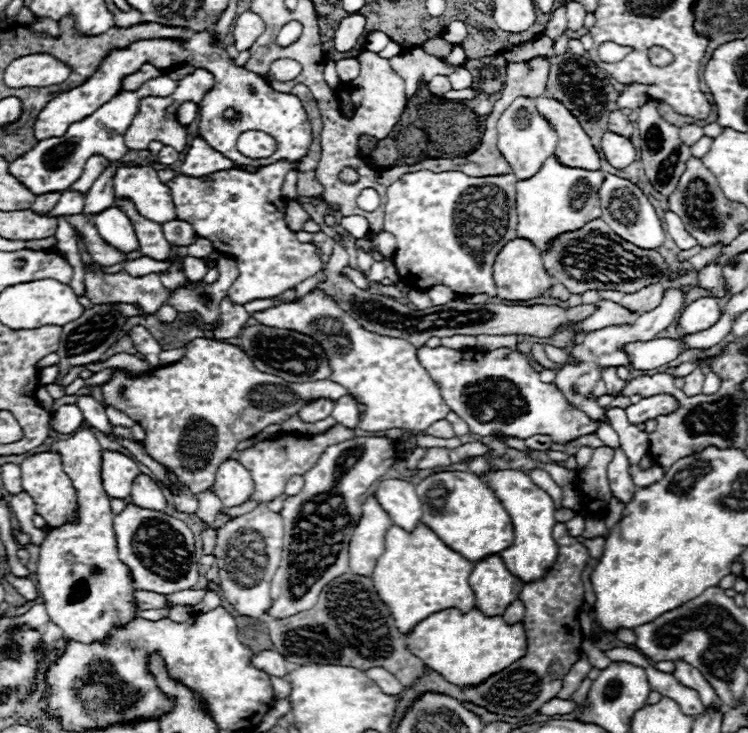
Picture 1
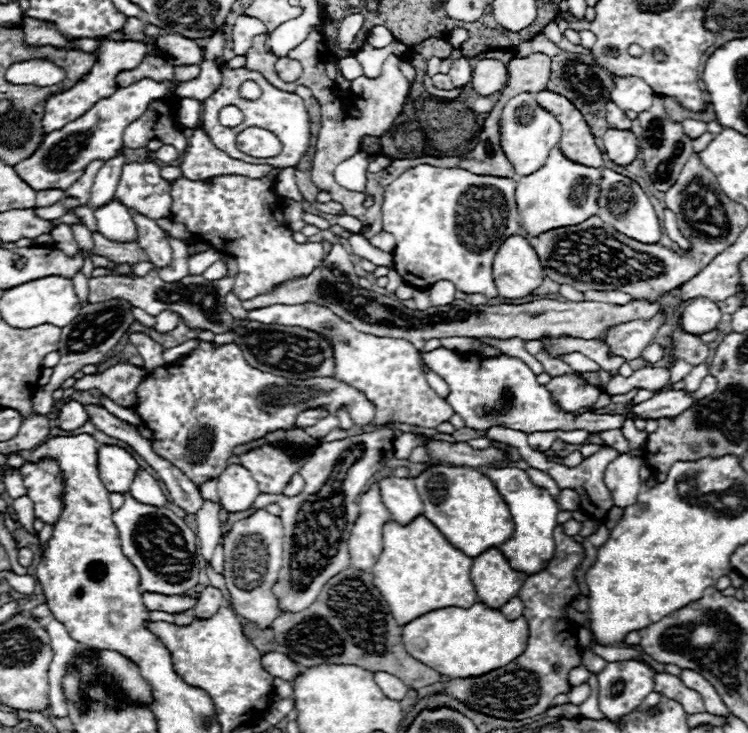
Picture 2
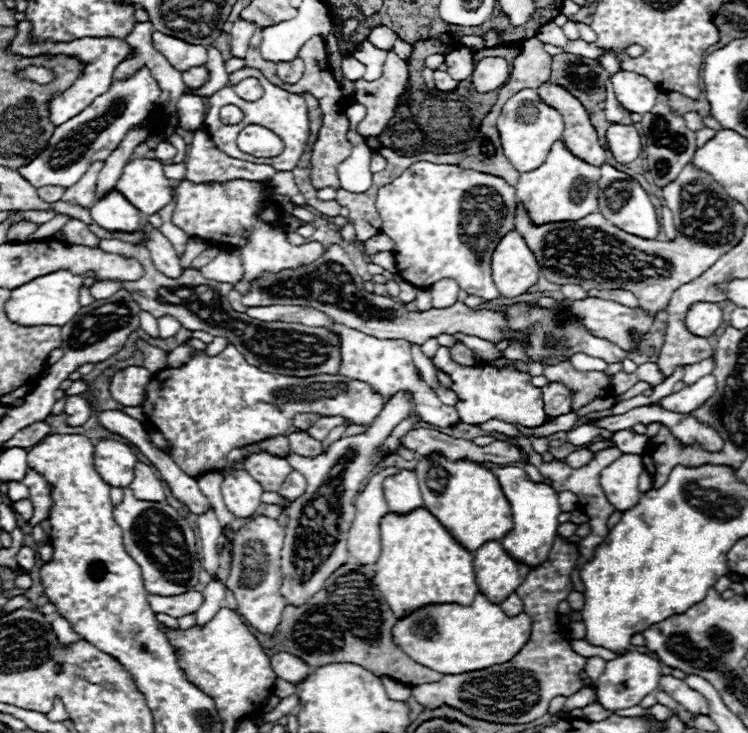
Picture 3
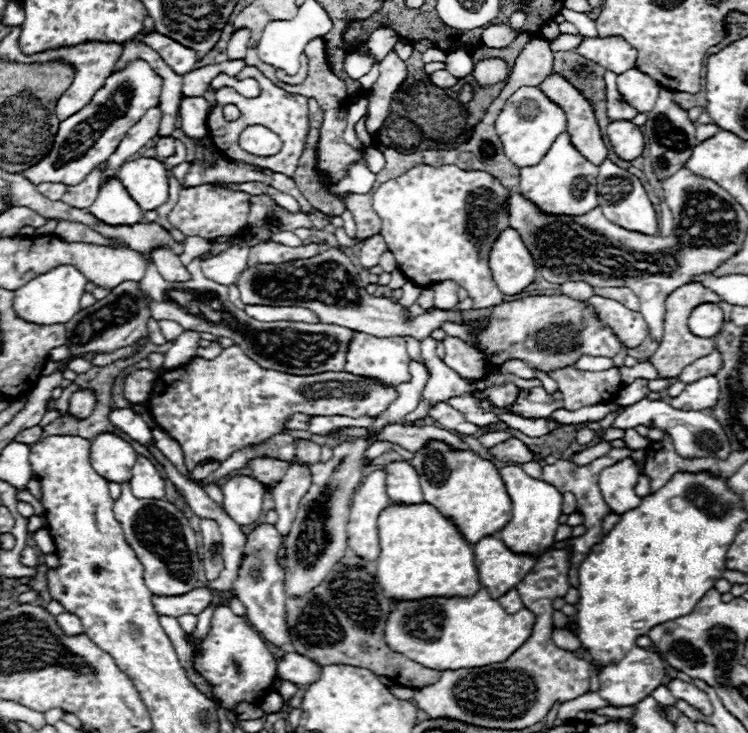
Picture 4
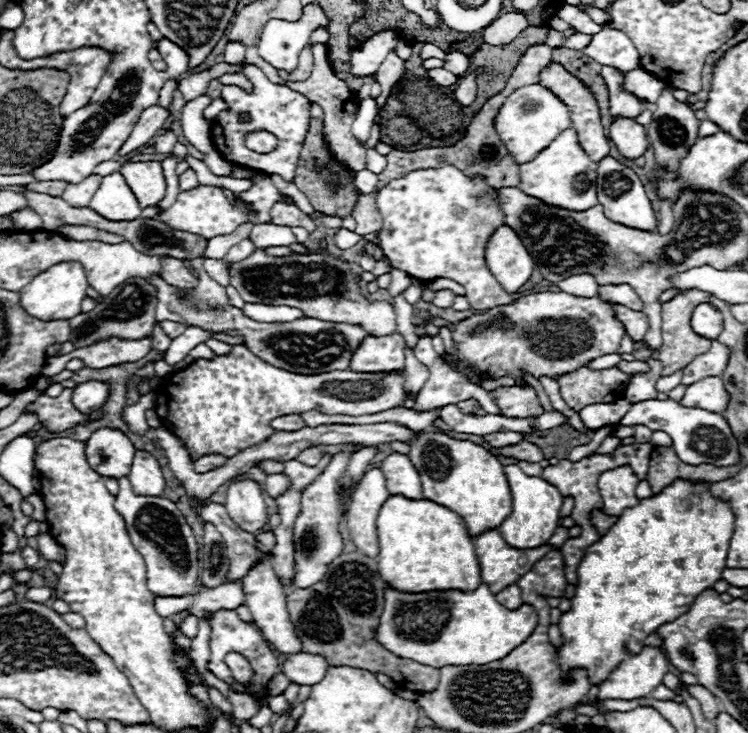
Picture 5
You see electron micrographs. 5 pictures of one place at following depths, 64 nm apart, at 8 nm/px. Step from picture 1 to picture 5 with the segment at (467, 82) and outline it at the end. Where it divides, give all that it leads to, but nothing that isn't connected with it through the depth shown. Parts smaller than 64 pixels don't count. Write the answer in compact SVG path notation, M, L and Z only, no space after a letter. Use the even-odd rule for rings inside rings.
M448 52L446 60L444 60L444 68L452 70L452 74L456 74L456 76L466 74L468 64L470 64L470 58L466 54L462 54L462 52Z

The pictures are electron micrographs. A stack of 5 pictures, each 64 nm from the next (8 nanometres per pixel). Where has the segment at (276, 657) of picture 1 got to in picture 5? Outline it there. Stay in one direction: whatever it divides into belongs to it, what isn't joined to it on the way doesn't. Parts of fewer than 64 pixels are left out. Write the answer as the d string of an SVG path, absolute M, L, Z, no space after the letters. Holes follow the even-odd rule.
M302 652L286 658L286 662L282 664L282 674L286 674L296 684L312 686L326 676L328 668L330 664L326 662L326 658Z

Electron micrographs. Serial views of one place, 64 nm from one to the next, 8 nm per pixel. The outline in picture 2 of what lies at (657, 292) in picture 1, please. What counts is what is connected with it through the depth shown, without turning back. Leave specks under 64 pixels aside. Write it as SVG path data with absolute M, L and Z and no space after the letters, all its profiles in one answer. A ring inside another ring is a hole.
M334 244L332 250L322 260L322 266L314 268L308 276L298 276L294 280L284 282L282 286L274 288L268 294L258 294L250 300L244 300L242 306L246 310L264 308L272 304L318 304L330 308L338 318L350 322L356 330L382 336L382 338L404 338L412 342L418 350L430 338L444 338L444 336L468 336L468 338L522 338L522 340L538 340L544 334L572 334L582 338L600 338L610 328L618 324L626 324L632 320L650 320L658 312L658 304L648 304L640 300L632 300L630 304L618 306L608 302L558 302L558 300L534 300L520 306L500 304L500 306L470 306L464 300L454 300L448 306L432 306L424 312L408 310L400 304L394 296L382 296L378 292L368 292L354 282L354 264L350 254L340 246Z

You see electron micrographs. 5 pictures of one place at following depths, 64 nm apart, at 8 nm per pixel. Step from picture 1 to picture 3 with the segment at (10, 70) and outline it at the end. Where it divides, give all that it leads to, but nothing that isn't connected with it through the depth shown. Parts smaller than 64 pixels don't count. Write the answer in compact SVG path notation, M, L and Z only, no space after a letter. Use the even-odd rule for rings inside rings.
M30 66L30 68L26 68L22 74L24 74L26 78L30 78L30 80L36 80L36 82L50 82L50 80L54 78L54 74L52 74L50 70L38 68L38 66Z

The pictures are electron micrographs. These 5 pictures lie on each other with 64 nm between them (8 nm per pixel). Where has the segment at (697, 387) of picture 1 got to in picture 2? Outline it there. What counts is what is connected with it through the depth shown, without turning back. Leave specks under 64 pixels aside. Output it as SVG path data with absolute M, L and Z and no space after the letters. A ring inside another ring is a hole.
M706 362L694 366L694 368L686 374L686 378L684 378L686 390L696 390L696 386L700 384L700 380L702 380L704 376L708 376L708 364L706 364Z

